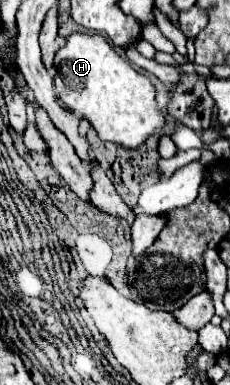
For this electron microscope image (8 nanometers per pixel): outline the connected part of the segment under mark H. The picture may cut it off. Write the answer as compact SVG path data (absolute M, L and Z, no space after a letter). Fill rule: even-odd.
M72 33L54 57L56 93L78 117L90 121L102 141L124 149L138 149L146 139L166 125L156 105L156 87L150 79L132 69L102 35Z

